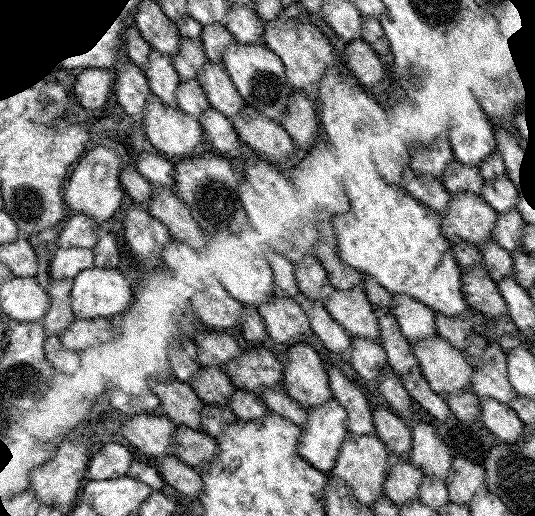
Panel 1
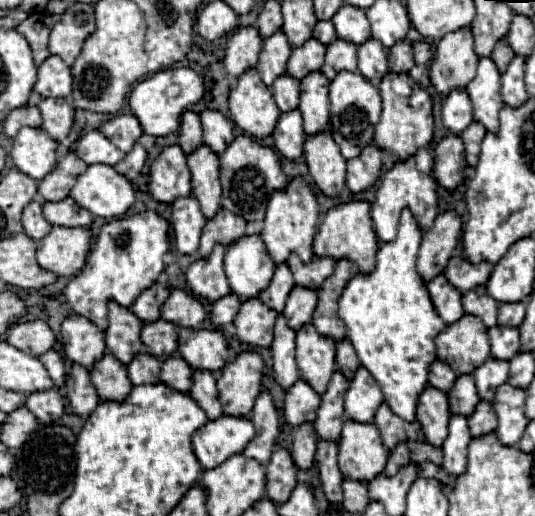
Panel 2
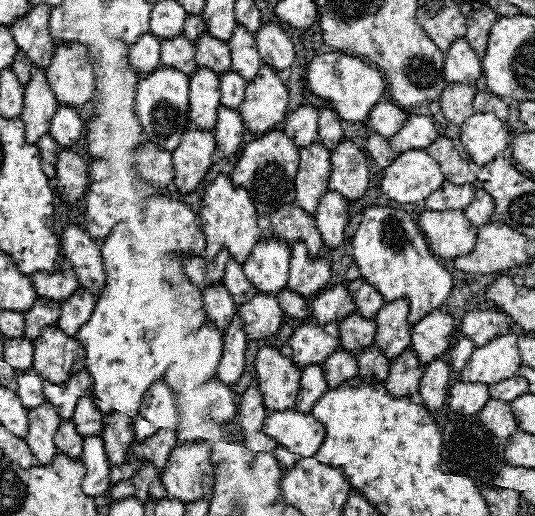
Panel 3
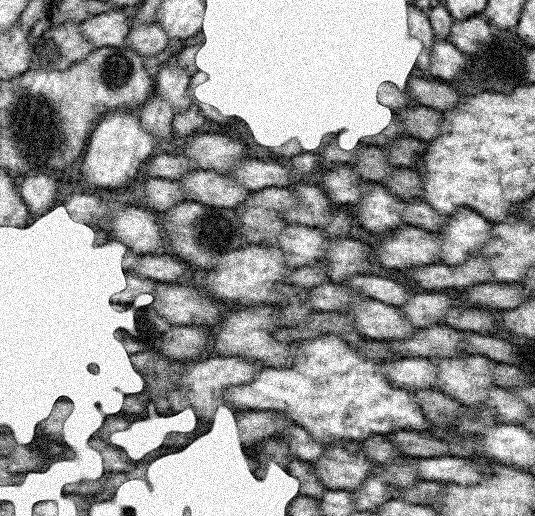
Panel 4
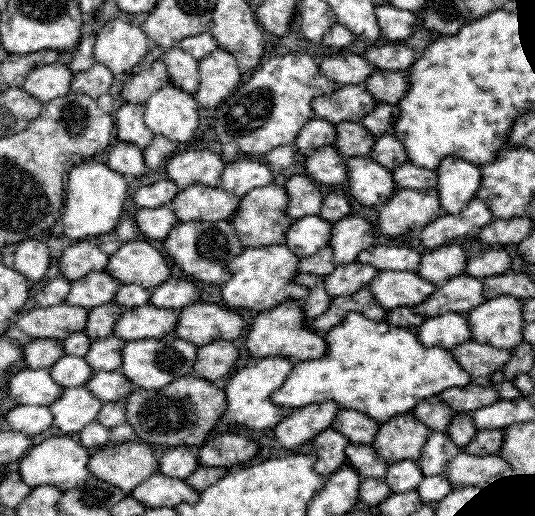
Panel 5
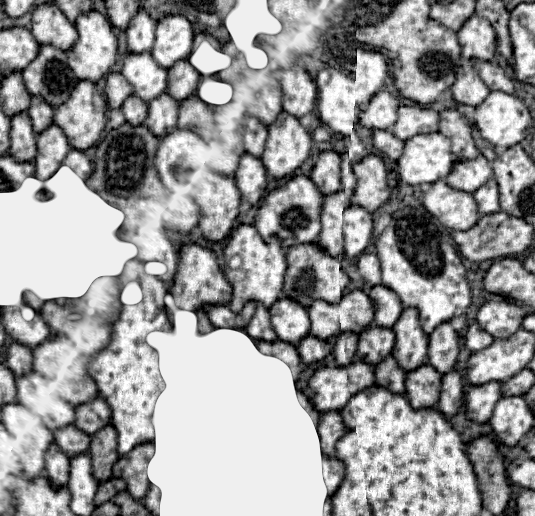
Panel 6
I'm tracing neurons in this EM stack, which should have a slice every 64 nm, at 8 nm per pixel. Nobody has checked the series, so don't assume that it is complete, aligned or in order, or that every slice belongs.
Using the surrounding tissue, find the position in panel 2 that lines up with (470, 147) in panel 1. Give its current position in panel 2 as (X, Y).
(506, 281)

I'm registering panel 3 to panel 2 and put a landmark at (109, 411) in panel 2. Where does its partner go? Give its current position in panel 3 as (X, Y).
(408, 398)

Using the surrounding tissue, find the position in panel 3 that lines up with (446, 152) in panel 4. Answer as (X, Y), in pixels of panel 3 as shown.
(376, 410)

